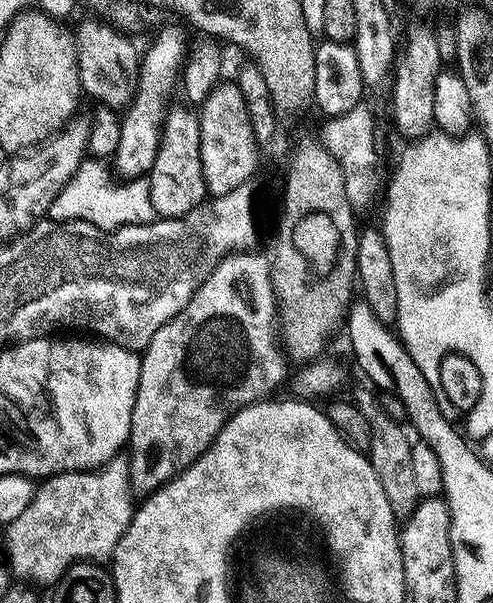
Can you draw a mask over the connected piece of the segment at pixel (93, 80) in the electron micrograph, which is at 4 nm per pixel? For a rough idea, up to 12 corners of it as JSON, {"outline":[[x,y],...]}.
{"outline":[[105,22],[75,27],[80,89],[132,105],[141,51]]}

